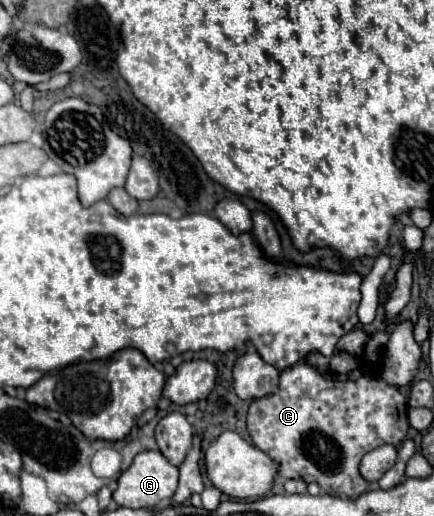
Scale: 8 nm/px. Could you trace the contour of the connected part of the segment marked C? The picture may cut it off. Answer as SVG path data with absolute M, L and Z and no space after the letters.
M295 364L299 368L287 368L279 374L279 388L265 398L251 402L247 410L247 430L253 444L269 454L279 464L281 478L299 478L305 482L317 482L327 494L345 494L347 498L357 498L371 488L371 484L361 476L359 462L361 458L381 446L381 444L399 444L407 436L407 398L399 388L389 386L383 378L361 378L357 382L345 382L331 386L325 376L307 364Z

